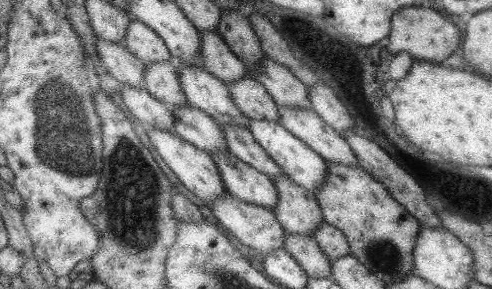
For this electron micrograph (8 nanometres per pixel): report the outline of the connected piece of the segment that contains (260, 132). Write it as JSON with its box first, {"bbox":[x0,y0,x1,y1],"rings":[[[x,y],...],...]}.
{"bbox":[247,119,327,194],"rings":[[[248,119],[247,129],[257,141],[257,145],[261,146],[261,149],[277,164],[277,167],[302,189],[314,194],[314,190],[324,183],[327,174],[325,160],[309,149],[303,141],[285,130],[277,121]]]}

